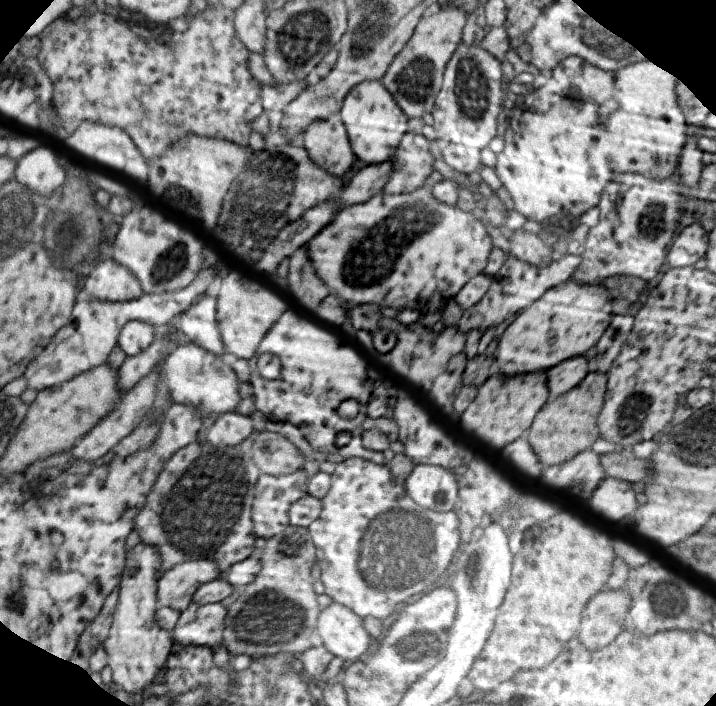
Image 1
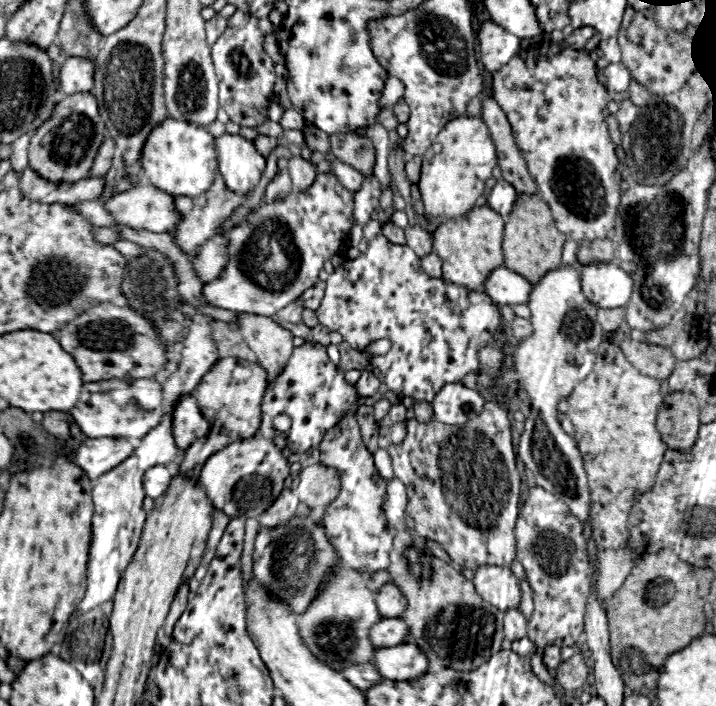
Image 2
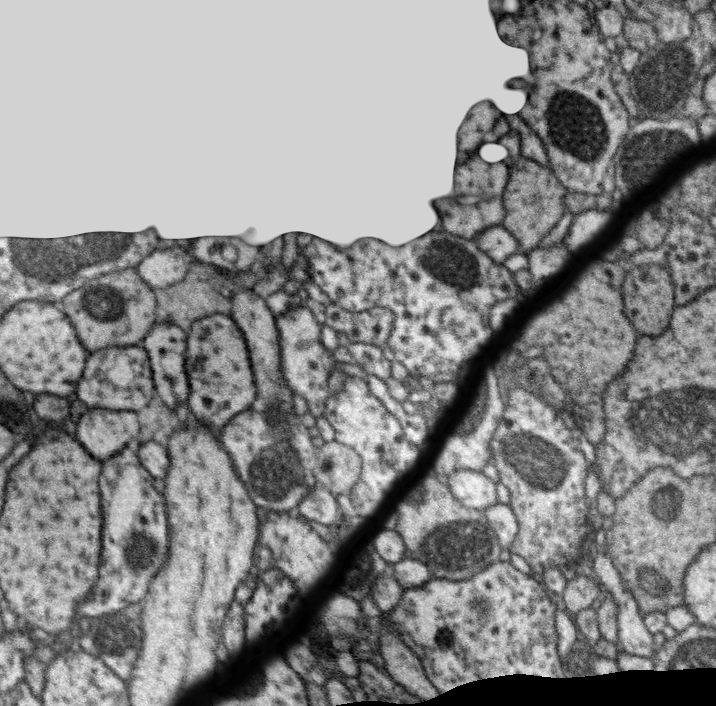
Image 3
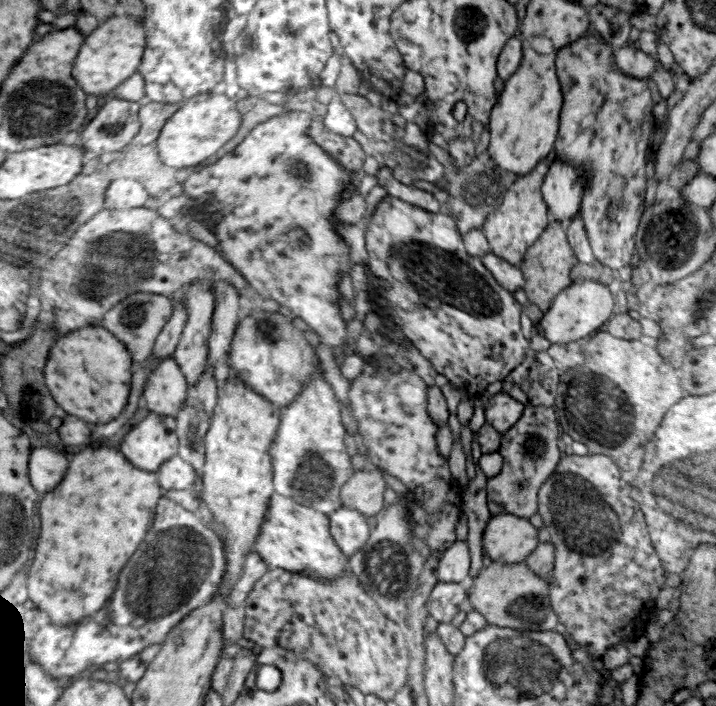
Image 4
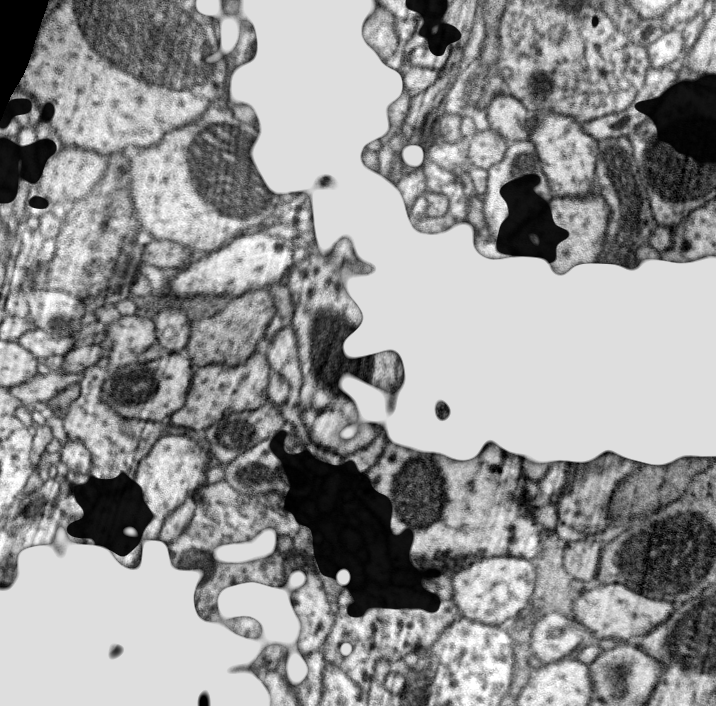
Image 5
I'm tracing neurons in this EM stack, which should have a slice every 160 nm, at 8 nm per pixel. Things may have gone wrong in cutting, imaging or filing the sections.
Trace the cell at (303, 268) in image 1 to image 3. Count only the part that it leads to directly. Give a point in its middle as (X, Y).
(271, 449)

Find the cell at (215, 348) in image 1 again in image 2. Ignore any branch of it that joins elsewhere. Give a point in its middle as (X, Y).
(189, 425)

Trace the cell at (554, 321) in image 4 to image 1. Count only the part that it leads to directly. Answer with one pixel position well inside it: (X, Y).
(611, 498)

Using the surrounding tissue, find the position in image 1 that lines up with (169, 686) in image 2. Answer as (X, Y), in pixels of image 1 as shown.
(14, 527)

